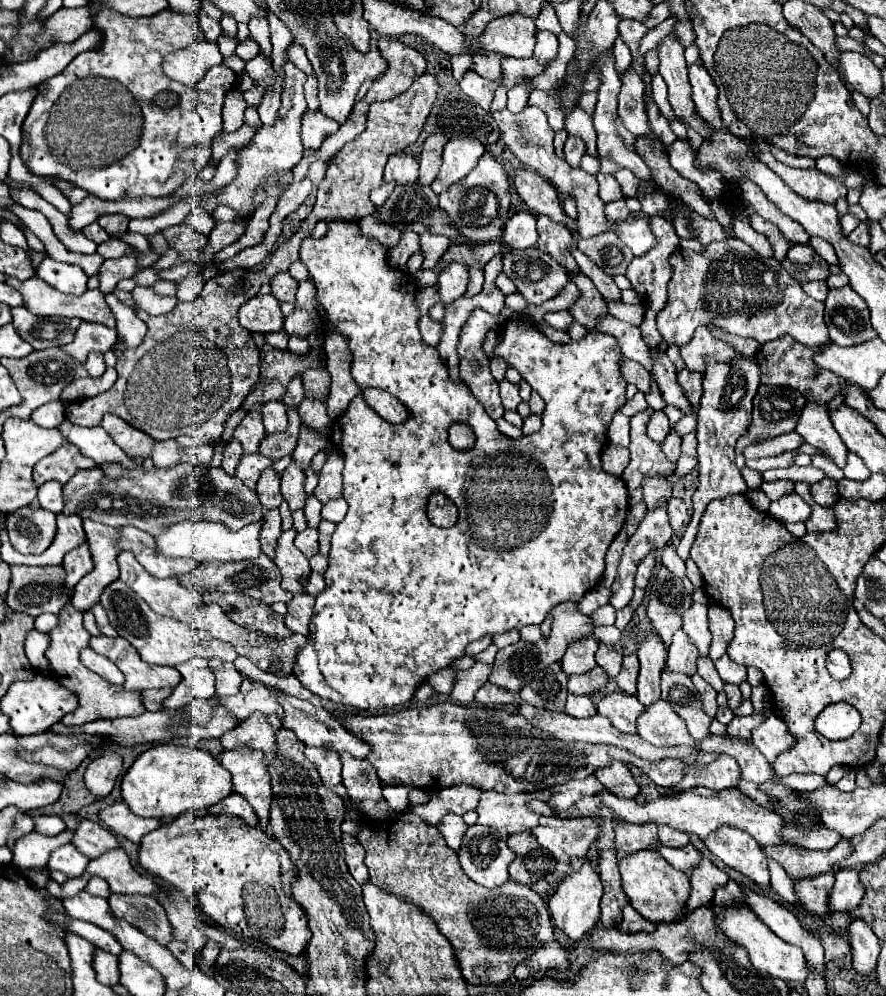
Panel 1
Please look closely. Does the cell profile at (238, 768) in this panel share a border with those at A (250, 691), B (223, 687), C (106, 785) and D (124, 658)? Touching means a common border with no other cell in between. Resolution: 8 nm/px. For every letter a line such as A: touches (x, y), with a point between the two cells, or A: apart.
A: apart
B: apart
C: apart
D: apart

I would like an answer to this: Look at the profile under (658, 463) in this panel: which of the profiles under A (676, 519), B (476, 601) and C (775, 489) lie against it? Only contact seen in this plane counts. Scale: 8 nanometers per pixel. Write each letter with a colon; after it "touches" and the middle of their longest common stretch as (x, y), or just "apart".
A: apart
B: touches (624, 482)
C: apart

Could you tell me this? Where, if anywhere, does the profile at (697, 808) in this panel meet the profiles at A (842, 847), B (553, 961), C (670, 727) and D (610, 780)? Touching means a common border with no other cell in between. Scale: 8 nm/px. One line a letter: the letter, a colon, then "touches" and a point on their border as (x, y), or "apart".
A: touches (775, 845)
B: apart
C: apart
D: touches (617, 796)

